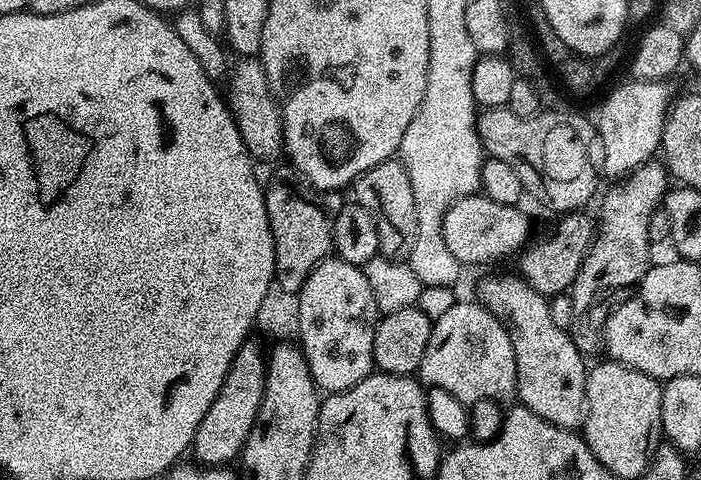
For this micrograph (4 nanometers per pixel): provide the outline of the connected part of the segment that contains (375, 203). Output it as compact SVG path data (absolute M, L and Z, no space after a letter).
M399 159L378 162L366 174L362 174L354 182L356 188L355 203L361 204L374 218L378 226L378 246L380 255L386 259L407 261L414 250L414 242L418 234L418 210L414 210L414 190L410 190L410 178Z

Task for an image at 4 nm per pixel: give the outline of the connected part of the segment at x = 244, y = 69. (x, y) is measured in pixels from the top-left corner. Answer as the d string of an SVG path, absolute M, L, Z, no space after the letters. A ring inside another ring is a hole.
M237 59L231 65L226 87L229 92L227 95L230 97L227 101L228 110L232 114L233 122L238 126L238 134L253 161L281 159L284 156L284 127L282 126L280 104L259 59ZM230 95L232 95L232 100Z

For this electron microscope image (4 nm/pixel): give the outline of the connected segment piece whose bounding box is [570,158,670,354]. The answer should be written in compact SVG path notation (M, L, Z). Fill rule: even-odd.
M653 158L613 184L616 185L605 194L600 204L596 234L570 289L574 302L574 322L570 335L574 346L585 354L599 353L604 343L604 322L608 319L609 309L600 305L600 292L612 292L615 288L631 289L639 284L653 263L654 245L648 239L650 214L663 205L664 195L670 187L670 177L663 163Z

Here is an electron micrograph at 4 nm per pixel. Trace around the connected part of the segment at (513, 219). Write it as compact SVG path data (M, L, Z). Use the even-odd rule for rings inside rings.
M483 194L467 196L454 202L450 210L446 210L446 218L442 222L442 238L446 238L450 254L458 258L461 266L488 264L503 256L515 257L530 240L528 216L522 209L523 207L515 204L494 202Z

